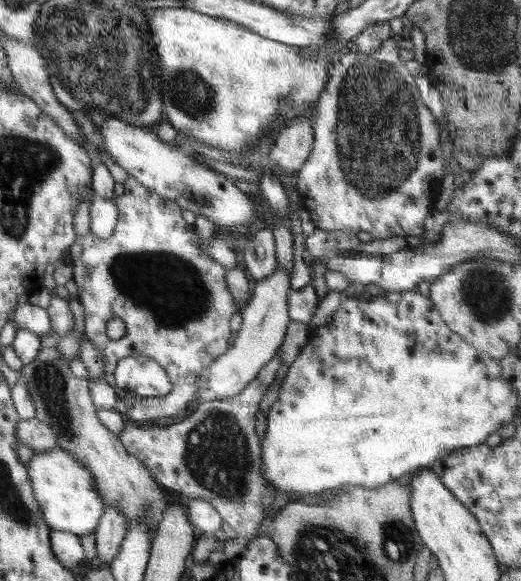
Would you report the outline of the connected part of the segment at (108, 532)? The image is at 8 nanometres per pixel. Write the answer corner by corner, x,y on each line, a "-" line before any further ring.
108,506
95,530
96,557
100,557
102,562
111,563
119,554
127,528
122,510

